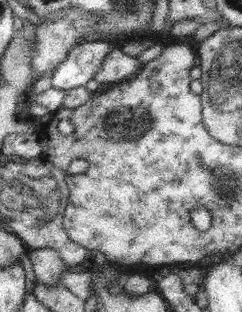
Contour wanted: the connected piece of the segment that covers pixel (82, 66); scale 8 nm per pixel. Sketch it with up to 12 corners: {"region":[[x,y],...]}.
{"region":[[77,45],[51,76],[51,88],[85,86],[112,46]]}

